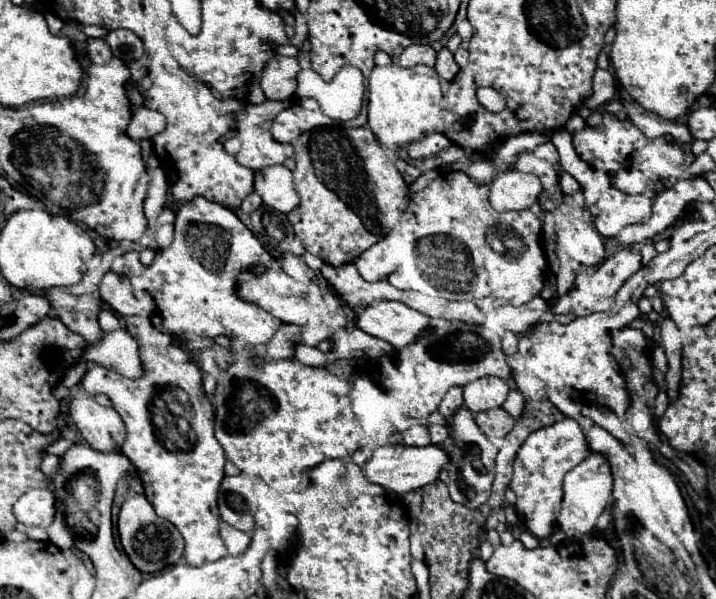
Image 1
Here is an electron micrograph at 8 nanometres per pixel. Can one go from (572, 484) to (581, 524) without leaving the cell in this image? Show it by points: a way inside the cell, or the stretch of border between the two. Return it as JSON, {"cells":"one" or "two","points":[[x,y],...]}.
{"cells":"one","points":[[591,517]]}

